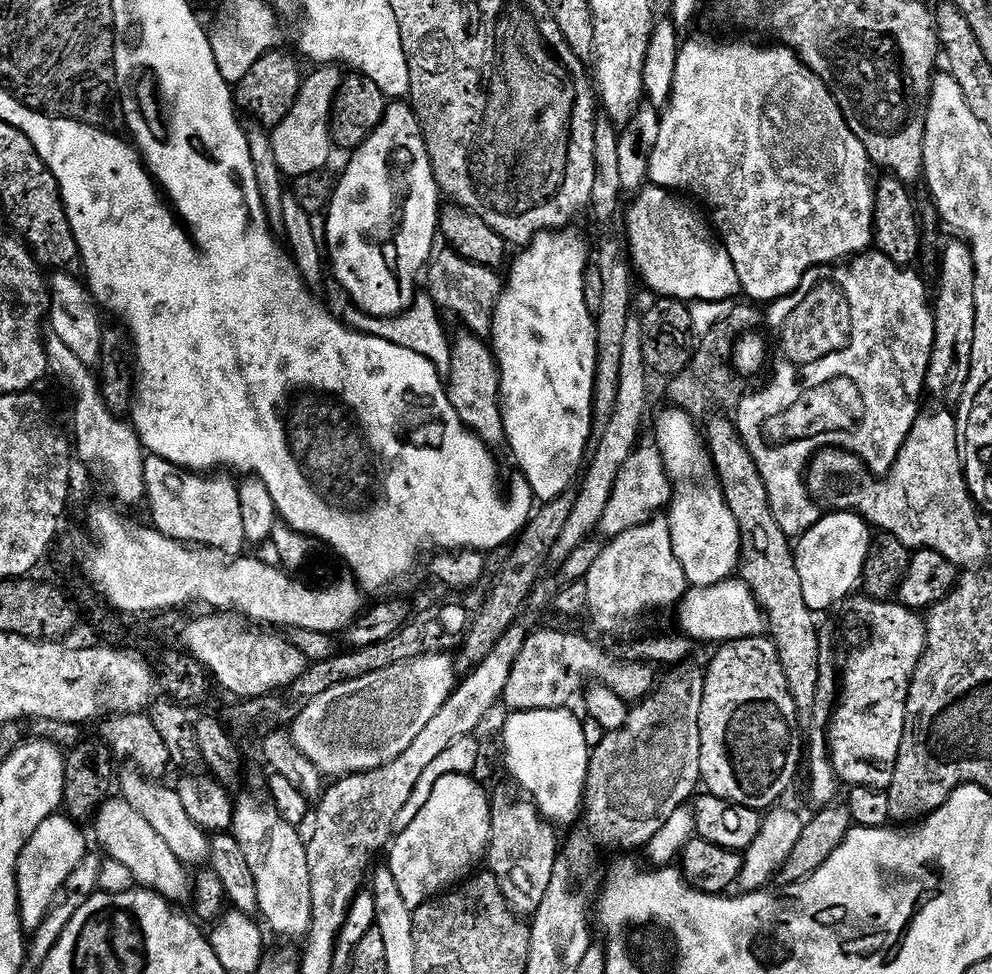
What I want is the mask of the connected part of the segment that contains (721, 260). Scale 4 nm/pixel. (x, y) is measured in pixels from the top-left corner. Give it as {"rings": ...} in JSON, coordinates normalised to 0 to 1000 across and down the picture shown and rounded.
{"rings":[[[660,191],[645,193],[641,202],[633,214],[631,259],[651,295],[658,296],[666,305],[691,310],[730,308],[746,300],[734,258],[724,253],[713,229],[706,230],[693,204]]]}

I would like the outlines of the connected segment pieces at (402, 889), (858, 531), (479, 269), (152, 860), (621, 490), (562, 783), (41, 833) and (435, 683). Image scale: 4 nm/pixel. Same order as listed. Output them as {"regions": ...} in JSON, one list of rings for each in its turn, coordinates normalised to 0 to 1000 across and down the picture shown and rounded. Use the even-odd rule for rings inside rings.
{"regions":[[[[475,796],[442,798],[425,830],[404,854],[402,851],[398,855],[390,872],[389,894],[397,901],[405,926],[413,933],[418,934],[422,928],[471,903],[477,898],[476,890],[489,882],[496,828],[493,815],[476,800]]],[[[839,524],[828,529],[827,535],[805,551],[800,563],[802,588],[804,589],[804,598],[808,598],[808,614],[820,630],[827,630],[834,624],[841,623],[846,616],[853,615],[862,604],[864,607],[871,590],[871,575],[875,572],[877,557],[875,545],[877,542],[870,530],[864,530],[862,526],[854,524]]],[[[441,258],[429,272],[429,300],[445,321],[453,320],[461,324],[472,336],[469,338],[473,342],[484,347],[491,346],[496,340],[496,319],[506,299],[505,284],[500,284],[501,280],[495,275],[487,275],[484,271],[466,265],[463,259],[447,258]]],[[[124,819],[106,820],[96,832],[96,844],[97,862],[105,870],[104,878],[127,889],[140,911],[157,916],[170,926],[191,923],[191,892],[177,880],[175,873],[171,873],[171,869],[167,869],[167,864],[155,856],[151,844],[147,844],[147,840],[143,840],[135,828],[131,828]]],[[[642,459],[641,463],[635,466],[635,470],[631,470],[627,480],[623,483],[615,513],[611,515],[611,522],[603,539],[604,549],[609,552],[625,550],[631,544],[643,538],[649,538],[650,535],[664,527],[661,525],[665,521],[668,523],[676,514],[678,504],[678,494],[674,493],[673,485],[669,482],[669,475],[660,459]]],[[[572,726],[516,731],[508,743],[508,784],[512,793],[524,804],[528,813],[533,813],[535,824],[549,843],[577,842],[584,837],[588,824],[589,803],[592,799],[594,771],[588,758],[586,736]]],[[[55,836],[46,840],[34,852],[32,858],[26,862],[16,889],[17,926],[19,928],[20,947],[25,954],[35,955],[42,948],[48,940],[48,935],[52,932],[56,921],[60,917],[60,912],[67,906],[67,901],[71,901],[71,893],[75,893],[75,889],[79,889],[79,885],[83,885],[83,881],[90,878],[89,862],[85,859],[85,854],[81,850],[84,849],[68,837]]],[[[452,671],[419,675],[345,700],[328,711],[315,715],[306,723],[307,727],[299,733],[292,748],[293,761],[327,799],[372,793],[392,784],[409,770],[420,740],[423,743],[433,741],[433,737],[446,729],[461,701],[462,689],[457,675]],[[422,715],[423,727],[419,724]]]]}

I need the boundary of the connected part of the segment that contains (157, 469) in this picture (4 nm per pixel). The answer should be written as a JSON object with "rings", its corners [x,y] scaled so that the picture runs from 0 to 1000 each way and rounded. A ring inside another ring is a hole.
{"rings":[[[150,467],[145,473],[147,521],[153,525],[155,542],[184,559],[219,563],[227,572],[238,573],[248,563],[239,496],[230,487],[199,487],[176,480],[163,470]]]}

